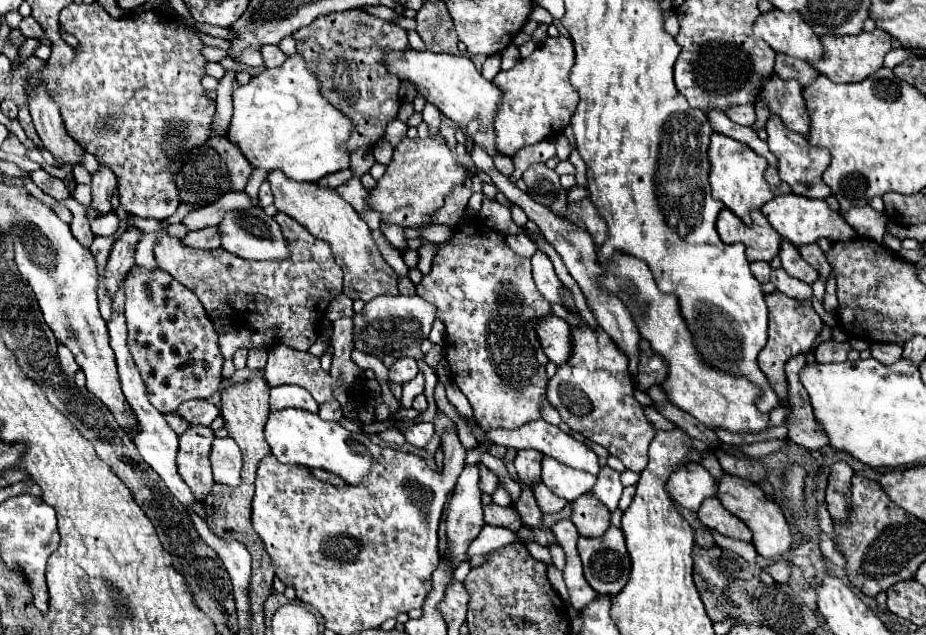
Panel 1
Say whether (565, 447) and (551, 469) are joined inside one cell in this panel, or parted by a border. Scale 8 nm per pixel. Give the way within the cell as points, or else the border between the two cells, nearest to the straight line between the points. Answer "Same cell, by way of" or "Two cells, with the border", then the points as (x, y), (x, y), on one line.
Two cells, with the border (543, 455), (550, 455), (550, 457), (557, 459), (560, 463), (565, 463), (573, 469), (585, 470), (593, 475), (597, 475)

